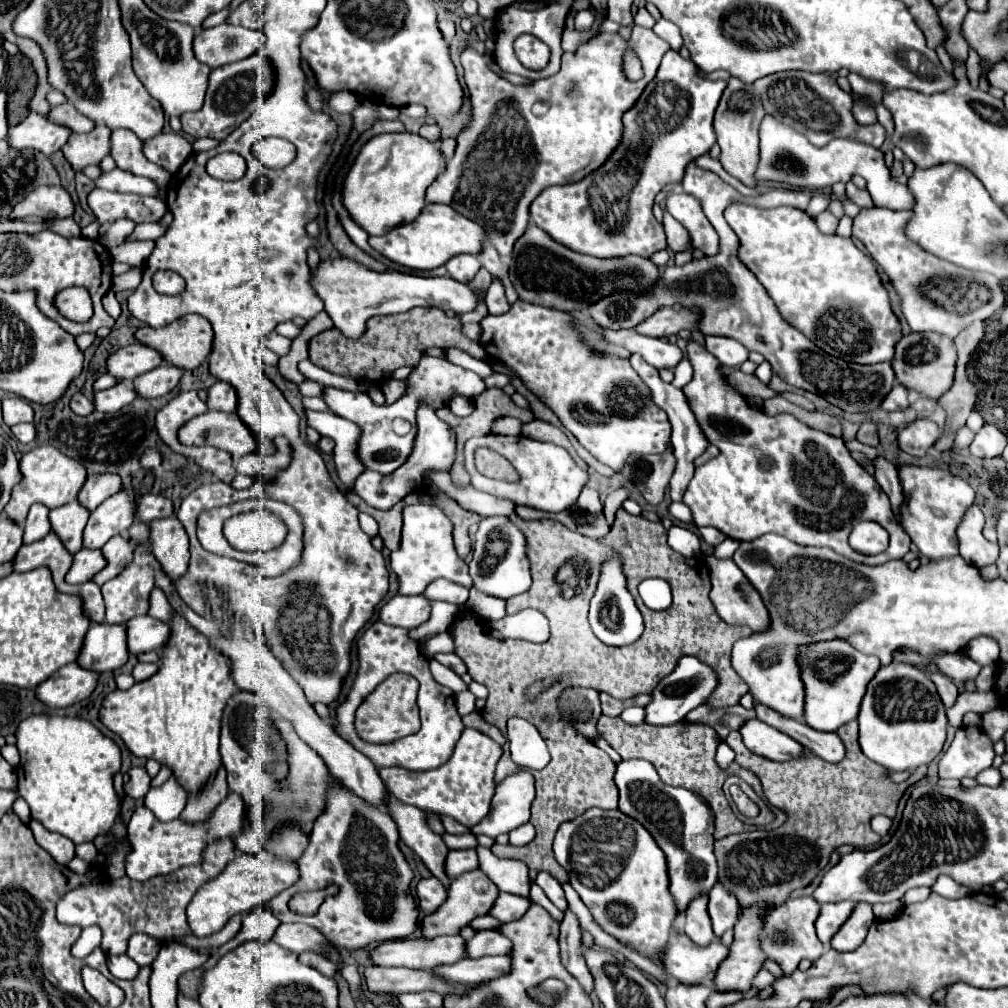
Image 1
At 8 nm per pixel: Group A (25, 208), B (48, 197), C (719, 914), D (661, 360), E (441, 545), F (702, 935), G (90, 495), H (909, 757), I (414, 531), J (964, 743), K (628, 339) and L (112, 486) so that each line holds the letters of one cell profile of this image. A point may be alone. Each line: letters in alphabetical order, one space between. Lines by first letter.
A B
C
D K
E I
F
G L
H
J

